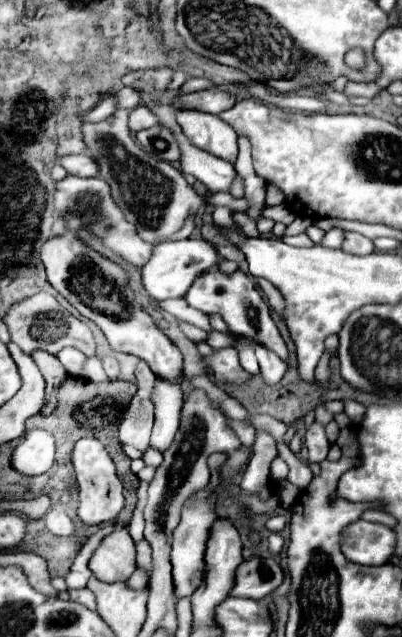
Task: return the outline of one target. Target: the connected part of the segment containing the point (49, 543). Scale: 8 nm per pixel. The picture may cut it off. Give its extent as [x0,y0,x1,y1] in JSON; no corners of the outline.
[17,520,97,576]

